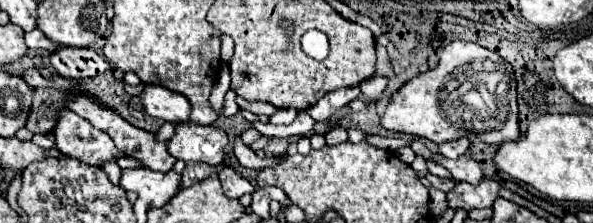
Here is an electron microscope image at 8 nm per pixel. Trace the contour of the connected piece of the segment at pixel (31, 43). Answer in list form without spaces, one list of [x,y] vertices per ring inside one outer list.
[[[38,28],[26,34],[26,44],[28,44],[28,48],[44,48],[48,52],[56,52],[58,48],[62,48],[58,44],[52,44],[52,40],[48,40]]]

